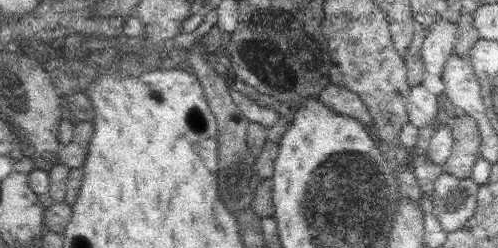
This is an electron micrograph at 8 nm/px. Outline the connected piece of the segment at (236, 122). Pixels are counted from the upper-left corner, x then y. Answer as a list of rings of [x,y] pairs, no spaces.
[[[202,38],[198,42],[194,42],[192,46],[184,48],[184,52],[188,52],[188,62],[192,64],[190,72],[200,82],[204,98],[208,100],[208,108],[216,118],[216,128],[218,128],[218,196],[224,202],[224,206],[234,214],[234,212],[242,210],[244,206],[246,208],[252,206],[254,192],[256,192],[258,184],[262,182],[262,178],[256,174],[256,170],[254,170],[256,158],[248,152],[248,146],[246,146],[246,128],[248,128],[250,120],[246,120],[244,114],[234,104],[230,90],[226,88],[226,82],[222,78],[222,72],[214,72],[206,64],[206,60],[202,58],[202,54],[208,54],[208,52],[206,52],[204,42],[202,44],[200,42],[202,42]]]

